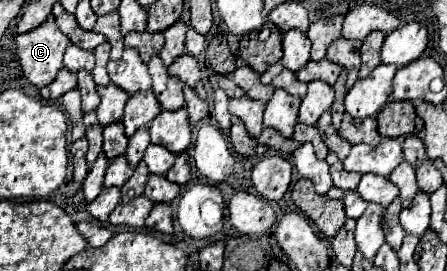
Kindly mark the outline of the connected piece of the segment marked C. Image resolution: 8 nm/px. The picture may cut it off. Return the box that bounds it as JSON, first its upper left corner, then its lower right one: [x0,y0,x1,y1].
[16,16,68,88]

